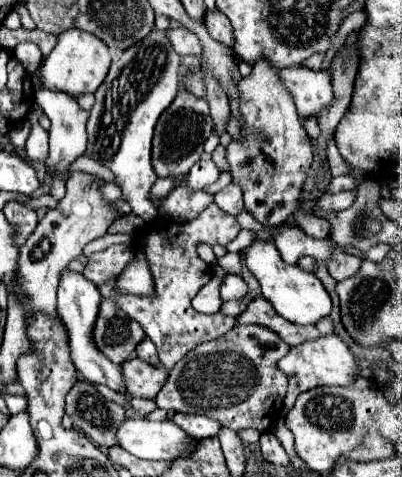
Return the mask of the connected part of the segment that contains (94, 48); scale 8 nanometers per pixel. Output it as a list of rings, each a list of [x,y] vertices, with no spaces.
[[[68,29],[58,35],[52,53],[44,59],[38,81],[42,89],[62,91],[78,99],[84,93],[96,93],[96,89],[104,83],[104,75],[108,75],[108,65],[110,65],[108,47],[100,39],[96,39],[96,35],[90,35],[80,29]]]

